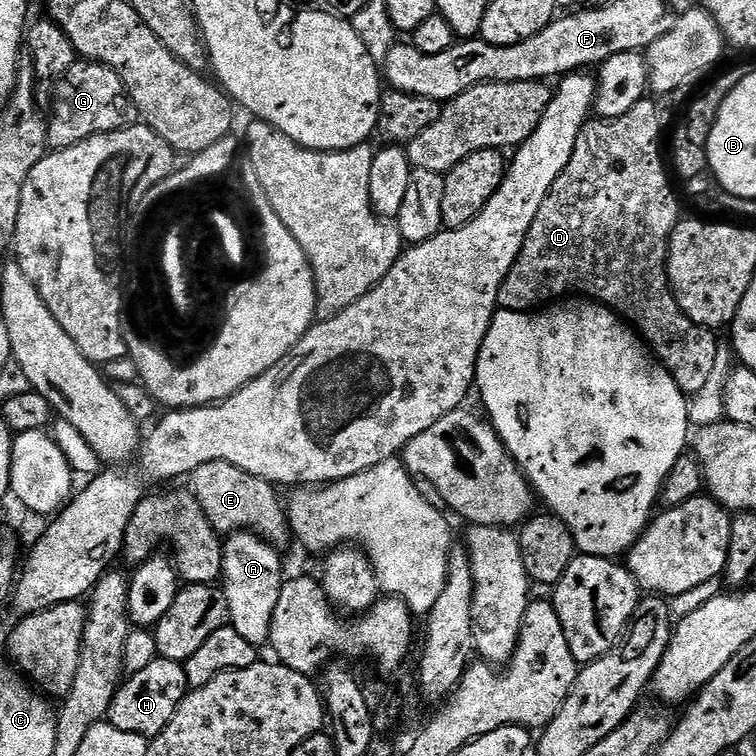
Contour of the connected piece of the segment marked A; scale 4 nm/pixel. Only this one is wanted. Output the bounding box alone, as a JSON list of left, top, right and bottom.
[222,532,286,645]

